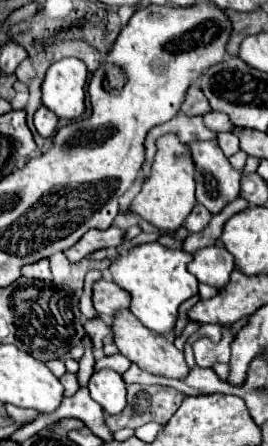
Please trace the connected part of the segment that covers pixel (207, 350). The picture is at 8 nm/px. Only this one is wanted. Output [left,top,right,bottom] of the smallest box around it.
[193,329,233,367]

